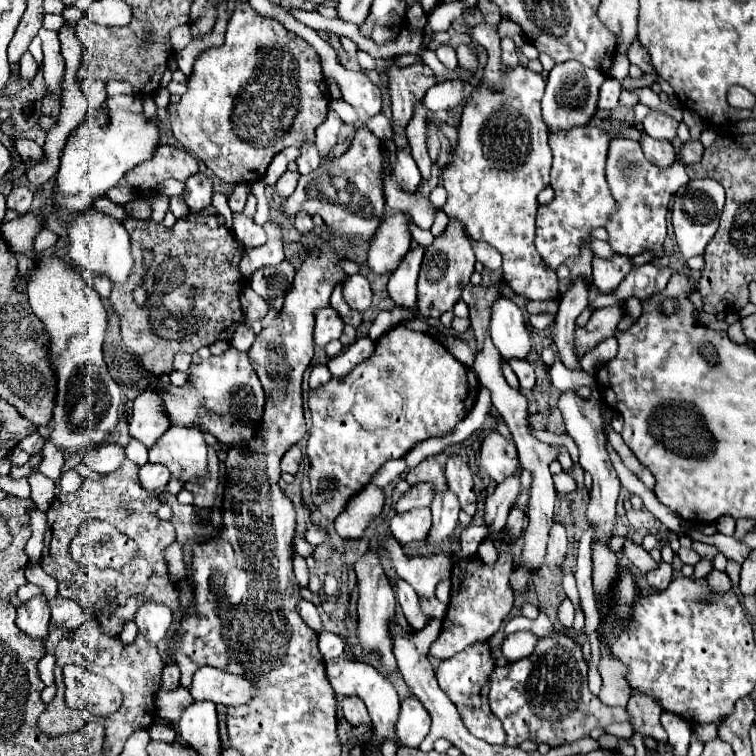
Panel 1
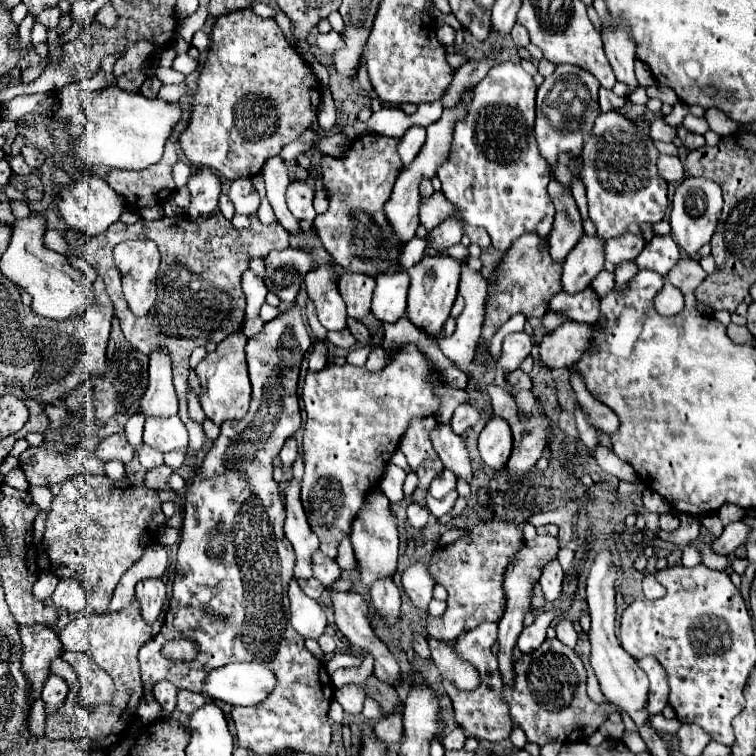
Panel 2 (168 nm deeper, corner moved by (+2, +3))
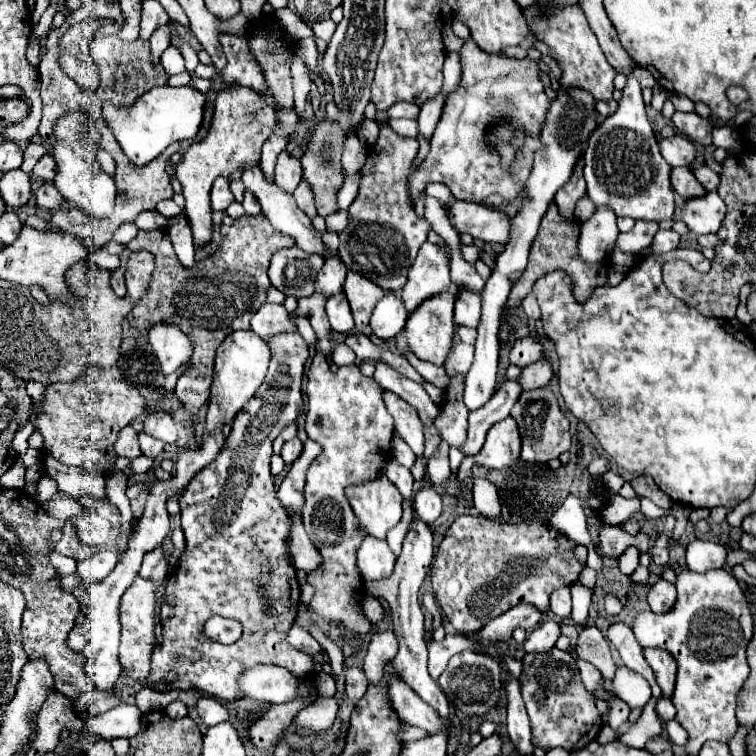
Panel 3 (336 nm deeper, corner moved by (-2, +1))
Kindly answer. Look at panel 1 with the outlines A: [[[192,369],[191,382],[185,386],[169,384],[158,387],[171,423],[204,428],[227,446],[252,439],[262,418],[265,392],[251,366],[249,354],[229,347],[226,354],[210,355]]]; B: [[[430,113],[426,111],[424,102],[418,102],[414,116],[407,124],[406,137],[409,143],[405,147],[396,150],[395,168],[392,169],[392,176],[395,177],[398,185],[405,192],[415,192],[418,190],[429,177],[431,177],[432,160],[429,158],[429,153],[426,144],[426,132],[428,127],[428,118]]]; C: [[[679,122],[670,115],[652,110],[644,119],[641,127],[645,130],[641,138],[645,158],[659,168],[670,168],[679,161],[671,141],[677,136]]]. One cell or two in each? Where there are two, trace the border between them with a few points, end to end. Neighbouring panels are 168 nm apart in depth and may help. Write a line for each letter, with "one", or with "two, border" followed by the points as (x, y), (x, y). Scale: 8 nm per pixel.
A: one
B: two, border (408, 144), (412, 159), (420, 175), (419, 186)
C: two, border (645, 134), (655, 139), (668, 140), (670, 142)

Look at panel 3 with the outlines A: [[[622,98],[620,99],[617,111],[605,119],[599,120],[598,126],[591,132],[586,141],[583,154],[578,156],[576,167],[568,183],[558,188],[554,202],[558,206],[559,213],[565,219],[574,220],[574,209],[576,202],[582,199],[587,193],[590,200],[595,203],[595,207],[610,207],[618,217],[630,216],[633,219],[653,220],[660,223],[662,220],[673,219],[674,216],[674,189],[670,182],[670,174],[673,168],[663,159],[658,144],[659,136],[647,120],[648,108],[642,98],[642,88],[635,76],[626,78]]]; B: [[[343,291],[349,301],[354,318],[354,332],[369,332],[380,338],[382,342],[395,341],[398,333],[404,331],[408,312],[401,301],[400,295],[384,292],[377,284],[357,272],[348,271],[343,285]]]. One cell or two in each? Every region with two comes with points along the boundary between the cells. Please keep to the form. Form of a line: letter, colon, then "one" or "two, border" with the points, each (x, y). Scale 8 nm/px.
A: two, border (582, 155), (581, 158), (584, 161), (582, 174), (586, 192)
B: two, border (386, 293), (372, 310), (368, 324), (369, 331)

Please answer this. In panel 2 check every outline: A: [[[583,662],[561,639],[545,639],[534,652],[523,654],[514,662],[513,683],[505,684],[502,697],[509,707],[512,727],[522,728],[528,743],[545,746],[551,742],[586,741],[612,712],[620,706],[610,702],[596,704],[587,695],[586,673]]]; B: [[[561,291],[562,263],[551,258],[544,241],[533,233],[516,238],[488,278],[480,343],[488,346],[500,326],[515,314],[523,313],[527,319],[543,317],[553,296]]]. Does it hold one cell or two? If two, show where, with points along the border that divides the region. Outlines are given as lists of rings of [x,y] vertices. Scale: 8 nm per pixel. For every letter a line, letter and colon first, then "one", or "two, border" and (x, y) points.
A: one
B: one

